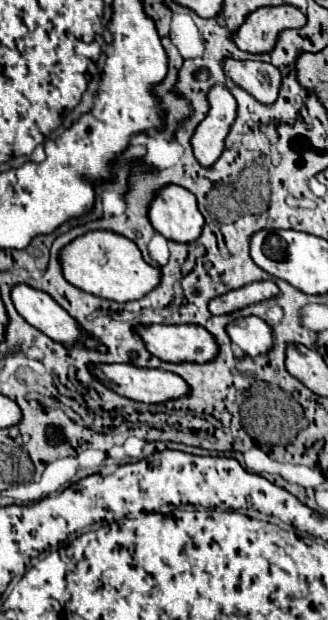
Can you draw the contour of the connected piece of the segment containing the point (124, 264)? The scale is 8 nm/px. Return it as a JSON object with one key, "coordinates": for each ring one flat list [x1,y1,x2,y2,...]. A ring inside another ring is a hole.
{"coordinates":[[107,230,87,232,85,236,75,238,63,248,61,266,65,278,73,286,113,302,141,300,161,282,161,270,143,260,143,254,137,244,133,244,133,240]]}

